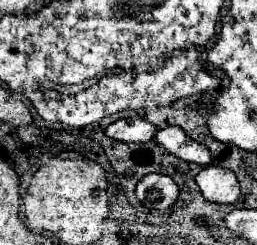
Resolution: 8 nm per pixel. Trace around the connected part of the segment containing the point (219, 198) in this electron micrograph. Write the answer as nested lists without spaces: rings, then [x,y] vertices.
[[[208,166],[196,176],[196,184],[208,202],[236,204],[240,198],[240,184],[232,170]]]

